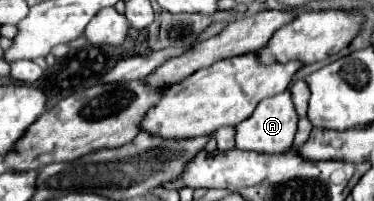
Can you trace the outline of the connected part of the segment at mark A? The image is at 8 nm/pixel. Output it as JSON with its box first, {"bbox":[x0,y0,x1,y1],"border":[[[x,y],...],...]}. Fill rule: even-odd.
{"bbox":[235,90,299,154],"border":[[[289,90],[269,96],[257,104],[255,112],[247,120],[237,124],[235,144],[239,150],[255,150],[255,152],[265,152],[265,154],[285,152],[293,144],[293,138],[297,132],[297,120],[299,120],[299,116],[297,116],[297,110],[295,110]]]}

